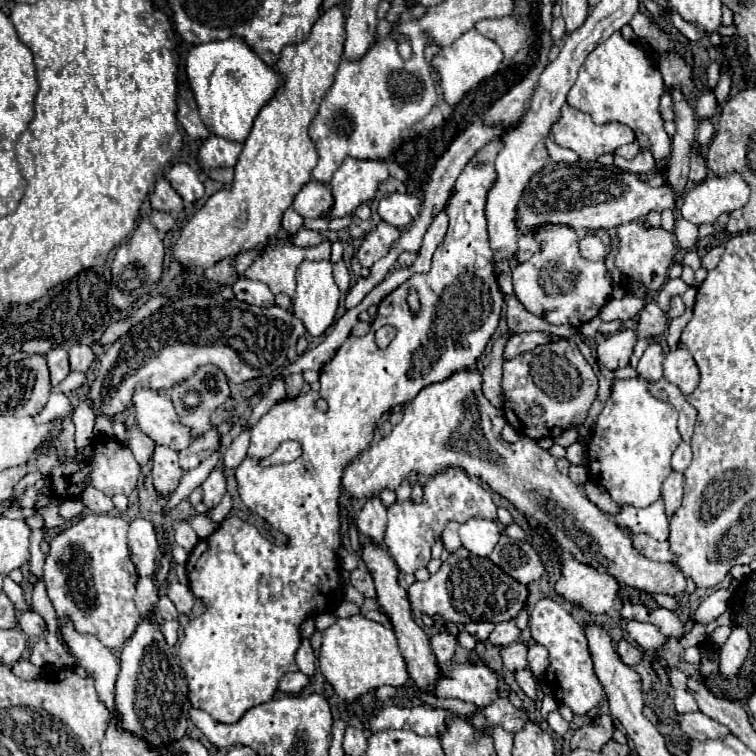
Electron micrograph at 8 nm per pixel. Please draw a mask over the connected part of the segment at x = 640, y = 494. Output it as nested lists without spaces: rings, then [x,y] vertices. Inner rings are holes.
[[[644,377],[616,381],[588,443],[590,481],[604,487],[616,503],[644,507],[656,501],[664,479],[672,473],[670,457],[682,441],[676,421],[678,411],[670,403],[656,399]]]

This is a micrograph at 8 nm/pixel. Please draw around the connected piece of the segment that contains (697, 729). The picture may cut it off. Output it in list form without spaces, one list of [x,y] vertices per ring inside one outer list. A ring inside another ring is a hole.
[[[696,711],[696,713],[684,713],[678,715],[678,723],[684,729],[684,733],[692,739],[698,741],[706,741],[706,739],[718,739],[718,737],[726,737],[730,731],[728,727],[712,721],[708,715]]]

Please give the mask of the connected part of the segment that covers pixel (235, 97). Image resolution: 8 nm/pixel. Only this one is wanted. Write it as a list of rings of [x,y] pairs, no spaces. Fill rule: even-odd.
[[[242,37],[194,45],[186,57],[186,73],[204,125],[214,135],[238,143],[246,141],[260,109],[284,85],[282,73],[266,65]]]

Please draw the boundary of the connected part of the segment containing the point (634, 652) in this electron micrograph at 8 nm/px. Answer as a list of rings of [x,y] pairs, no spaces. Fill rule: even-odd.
[[[620,639],[620,641],[616,643],[616,653],[620,655],[622,663],[626,663],[626,665],[630,665],[630,667],[634,667],[634,665],[640,661],[640,657],[642,657],[642,651],[636,649],[636,647],[634,647],[630,641],[626,641],[626,639]]]

